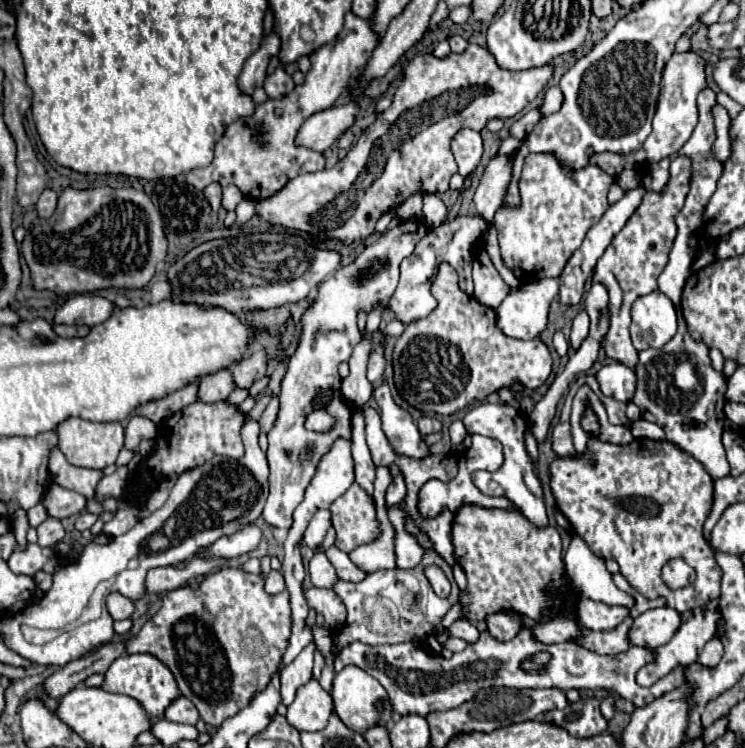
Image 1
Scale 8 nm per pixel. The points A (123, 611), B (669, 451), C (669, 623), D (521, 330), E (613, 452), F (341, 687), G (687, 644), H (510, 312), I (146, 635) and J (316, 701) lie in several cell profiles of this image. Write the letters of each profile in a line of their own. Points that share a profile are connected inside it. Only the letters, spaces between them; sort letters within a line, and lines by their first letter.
A
B E
C
D H
F
G
I
J

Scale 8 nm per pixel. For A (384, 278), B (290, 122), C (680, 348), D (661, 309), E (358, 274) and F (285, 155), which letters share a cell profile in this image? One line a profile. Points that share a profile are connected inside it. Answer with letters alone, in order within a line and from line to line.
A E
B F
C
D

